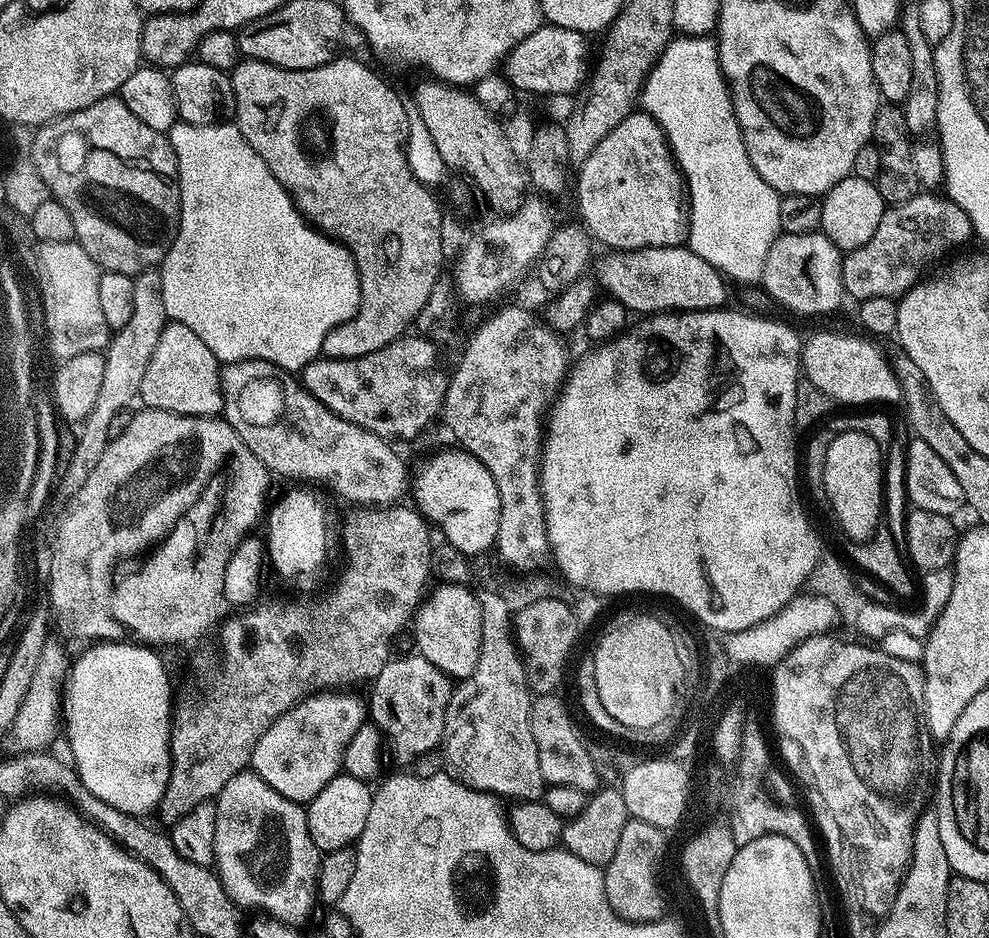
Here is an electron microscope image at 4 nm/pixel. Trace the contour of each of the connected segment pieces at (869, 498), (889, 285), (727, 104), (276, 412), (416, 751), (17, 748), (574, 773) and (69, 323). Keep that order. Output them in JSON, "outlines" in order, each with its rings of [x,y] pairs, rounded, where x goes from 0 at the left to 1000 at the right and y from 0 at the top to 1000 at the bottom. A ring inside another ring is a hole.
{"outlines":[[[[855,461],[845,463],[839,480],[831,485],[834,490],[831,525],[837,528],[837,537],[850,565],[867,578],[879,577],[892,559],[895,483],[876,463]]],[[[927,207],[916,215],[895,221],[892,237],[888,237],[888,245],[884,245],[880,258],[852,274],[854,312],[860,319],[862,316],[866,322],[876,318],[906,320],[915,316],[925,303],[930,302],[937,291],[934,289],[945,277],[973,263],[984,252],[979,229],[954,207]]],[[[711,38],[681,41],[665,62],[651,88],[646,110],[650,118],[661,125],[671,140],[675,156],[684,167],[694,197],[694,213],[698,219],[695,263],[706,275],[714,275],[737,300],[745,299],[748,305],[764,305],[771,300],[775,271],[790,251],[787,220],[790,206],[784,205],[762,181],[754,164],[752,148],[740,117],[740,102],[728,74],[728,60],[723,46]]],[[[268,384],[226,388],[222,393],[222,415],[226,425],[225,447],[239,459],[255,486],[265,491],[276,506],[332,516],[354,537],[366,539],[392,539],[412,526],[411,497],[398,475],[382,463],[374,463],[374,458],[366,458],[366,454],[358,454],[358,450],[350,450],[350,446],[338,441],[289,393]]],[[[424,697],[408,699],[405,704],[393,701],[390,710],[375,726],[376,751],[374,746],[374,768],[396,788],[396,797],[404,810],[417,810],[420,806],[429,806],[437,796],[439,799],[446,792],[448,787],[448,771],[451,767],[452,751],[455,748],[458,737],[458,726],[439,706],[431,706],[431,701]]],[[[51,680],[44,687],[42,698],[38,701],[37,713],[34,714],[33,726],[26,736],[26,743],[18,755],[9,779],[10,799],[13,803],[41,802],[50,799],[59,780],[59,761],[61,762],[65,747],[65,732],[72,715],[73,701],[69,699],[66,691]]],[[[546,740],[537,747],[537,772],[539,791],[543,795],[544,817],[547,819],[551,837],[571,836],[580,842],[599,846],[608,839],[601,814],[594,803],[594,792],[586,790],[584,781],[578,777],[578,763],[574,755],[562,740]]],[[[76,256],[39,261],[39,297],[53,299],[53,324],[43,325],[47,367],[49,365],[54,377],[61,380],[62,385],[109,370],[111,352],[99,319],[102,289],[101,283],[95,280],[91,271],[87,271],[87,267]]]]}

